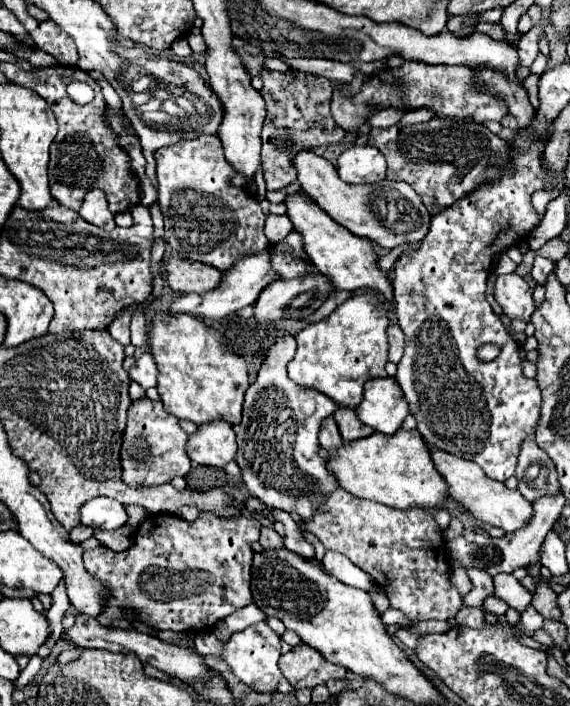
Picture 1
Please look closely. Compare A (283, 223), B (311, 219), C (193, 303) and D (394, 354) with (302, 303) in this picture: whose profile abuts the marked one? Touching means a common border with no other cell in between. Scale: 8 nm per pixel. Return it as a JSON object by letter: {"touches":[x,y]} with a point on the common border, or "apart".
{"A":"apart","B":{"touches":[328,280]},"C":{"touches":[260,291]},"D":"apart"}

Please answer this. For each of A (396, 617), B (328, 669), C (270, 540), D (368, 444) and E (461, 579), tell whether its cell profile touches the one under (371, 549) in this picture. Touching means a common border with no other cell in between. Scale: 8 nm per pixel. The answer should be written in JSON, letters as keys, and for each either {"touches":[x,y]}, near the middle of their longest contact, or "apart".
{"A":{"touches":[401,612]},"B":"apart","C":"apart","D":{"touches":[383,504]},"E":{"touches":[454,585]}}

